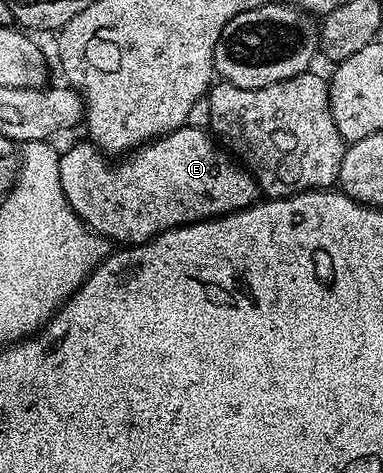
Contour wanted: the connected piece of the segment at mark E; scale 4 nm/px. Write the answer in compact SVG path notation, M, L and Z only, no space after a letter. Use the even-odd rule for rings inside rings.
M182 126L161 139L145 143L143 147L119 161L113 161L95 143L83 142L74 144L68 152L65 150L60 156L62 193L66 193L70 209L78 213L80 220L91 231L116 245L147 243L163 231L183 227L186 223L219 219L232 211L251 207L262 195L252 174L244 170L223 146L218 145L217 140L207 130L199 127Z

